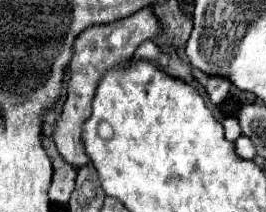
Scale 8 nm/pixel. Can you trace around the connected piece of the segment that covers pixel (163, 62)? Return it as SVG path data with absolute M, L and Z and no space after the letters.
M145 41L145 43L143 43L143 47L139 47L131 59L135 59L135 61L145 59L145 61L153 62L157 59L159 66L164 68L167 66L170 57L168 54L163 53L159 47L153 43L153 41Z

